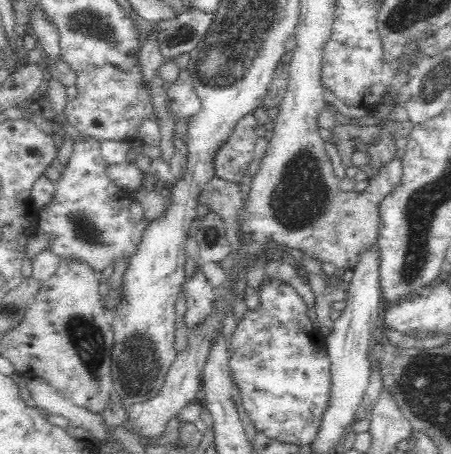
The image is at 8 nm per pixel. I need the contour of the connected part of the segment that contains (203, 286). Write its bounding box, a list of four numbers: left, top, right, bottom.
[182,264,216,329]

